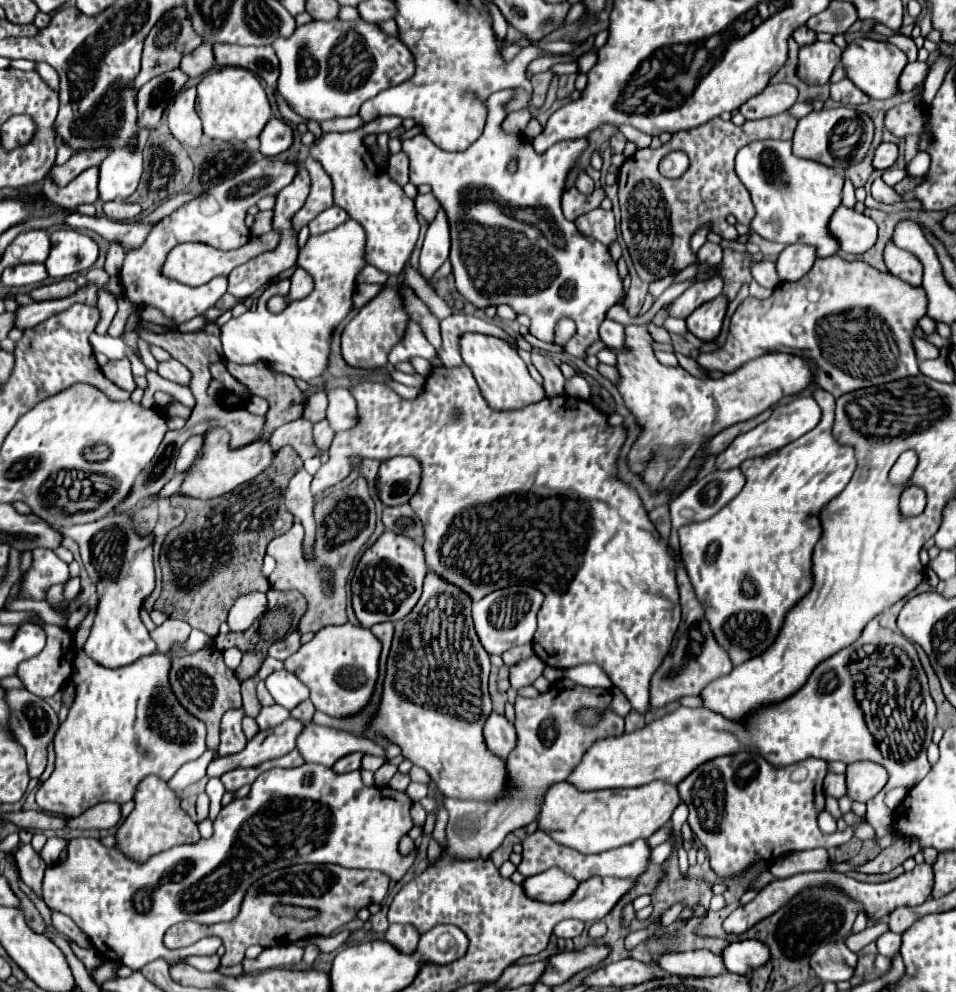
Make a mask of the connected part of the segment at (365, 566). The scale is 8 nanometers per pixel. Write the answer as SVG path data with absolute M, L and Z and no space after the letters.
M384 531L378 541L364 551L352 577L352 609L362 627L372 627L382 621L400 621L406 617L422 593L422 583L428 569L420 545L398 533Z

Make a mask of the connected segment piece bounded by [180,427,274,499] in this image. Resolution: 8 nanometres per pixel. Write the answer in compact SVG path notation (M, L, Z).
M222 427L208 429L208 433L204 435L202 457L196 459L196 463L186 471L180 493L190 495L190 497L198 497L198 499L214 499L214 497L220 497L220 495L232 491L238 485L254 479L272 463L274 451L272 451L268 439L270 437L260 437L260 441L252 441L250 445L238 447L238 449L228 449L230 447L230 433Z

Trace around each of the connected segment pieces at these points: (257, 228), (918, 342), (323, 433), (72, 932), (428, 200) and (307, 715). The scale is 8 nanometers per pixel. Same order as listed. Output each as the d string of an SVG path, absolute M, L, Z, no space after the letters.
M262 211L254 215L254 225L252 225L252 235L264 235L272 231L272 211Z
M914 337L914 347L918 359L936 359L940 353L940 349L934 347L930 341L926 341L926 337Z
M322 419L320 423L314 425L314 441L316 441L316 445L320 449L328 449L332 437L334 437L334 431L330 429L330 425L328 425L326 419Z
M52 911L52 923L54 923L54 929L58 931L58 933L62 933L62 935L66 935L66 937L70 937L74 943L78 943L80 947L92 947L92 943L90 943L90 937L84 933L84 931L80 931L78 927L76 927L76 923L70 919L70 917L66 917L66 915L62 915L62 913L56 913L56 911Z
M432 193L416 195L414 203L416 203L416 211L418 211L426 221L432 221L434 215L438 213L438 209L440 209L440 205L438 205L438 201L432 197Z
M310 699L302 701L300 705L296 705L296 707L290 711L290 715L292 715L294 719L300 719L300 721L304 721L304 723L310 723L310 721L312 721L312 715L314 715L314 705L312 705L312 701L310 701Z

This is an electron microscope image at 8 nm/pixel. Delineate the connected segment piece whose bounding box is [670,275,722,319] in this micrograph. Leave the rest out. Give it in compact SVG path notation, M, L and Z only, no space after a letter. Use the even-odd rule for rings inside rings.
M720 275L694 283L692 287L688 287L676 301L672 301L670 305L670 317L680 317L686 319L696 307L700 307L702 303L718 297L722 291L722 279Z

